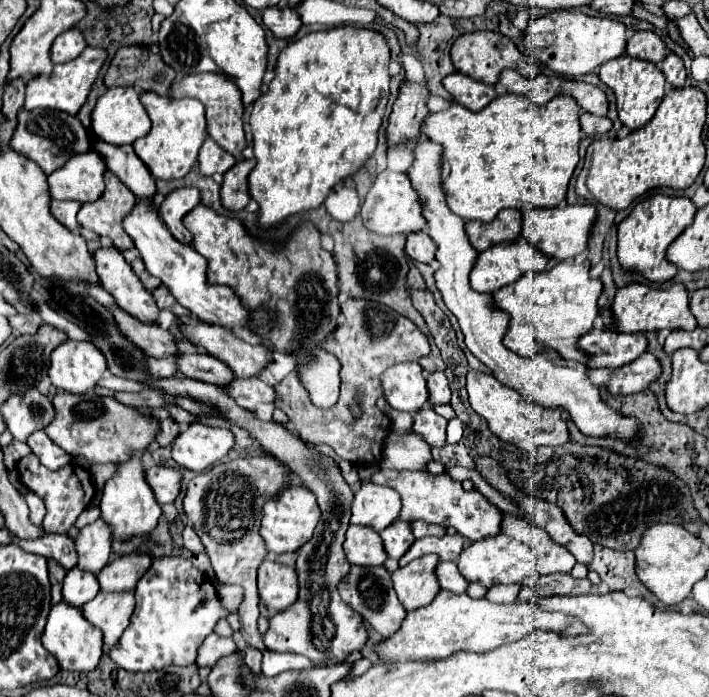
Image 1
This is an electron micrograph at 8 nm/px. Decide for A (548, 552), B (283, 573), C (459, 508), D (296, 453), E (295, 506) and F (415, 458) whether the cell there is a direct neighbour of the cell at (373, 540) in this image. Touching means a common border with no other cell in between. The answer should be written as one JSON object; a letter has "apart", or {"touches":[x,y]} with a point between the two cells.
{"A":"apart","B":"apart","C":"apart","D":{"touches":[343,549]},"E":"apart","F":"apart"}

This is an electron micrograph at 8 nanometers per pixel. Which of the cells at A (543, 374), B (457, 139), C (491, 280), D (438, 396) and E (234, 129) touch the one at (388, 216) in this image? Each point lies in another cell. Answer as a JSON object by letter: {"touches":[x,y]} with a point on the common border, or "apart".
{"A":{"touches":[419,200]},"B":"apart","C":"apart","D":"apart","E":"apart"}

